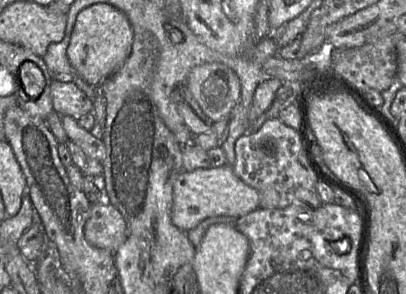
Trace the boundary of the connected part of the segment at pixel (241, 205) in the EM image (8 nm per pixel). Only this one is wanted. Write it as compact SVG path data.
M232 166L182 171L173 185L171 220L175 227L188 232L209 217L240 218L259 208L258 192L242 181Z

